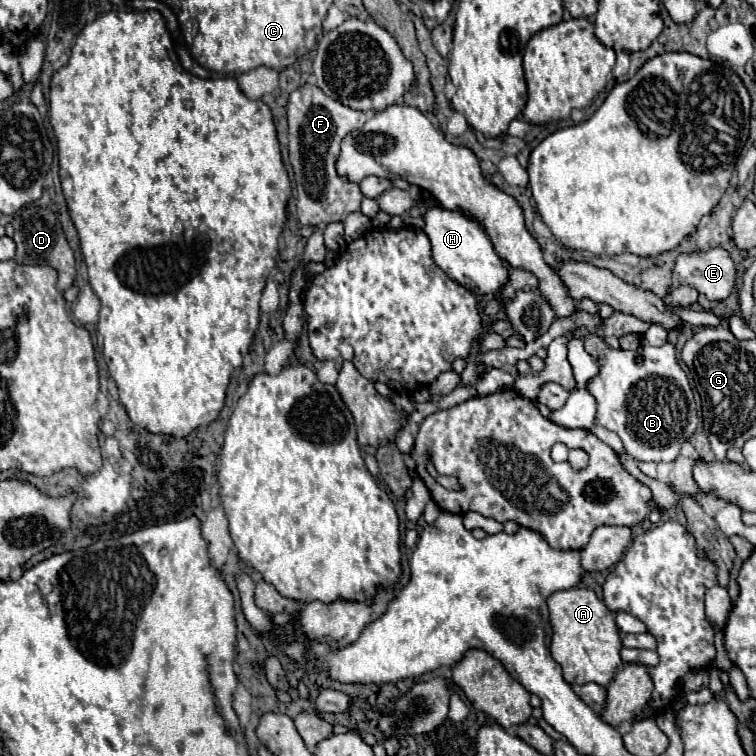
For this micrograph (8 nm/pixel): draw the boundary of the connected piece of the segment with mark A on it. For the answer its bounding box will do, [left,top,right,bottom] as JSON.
[548,588,622,686]

